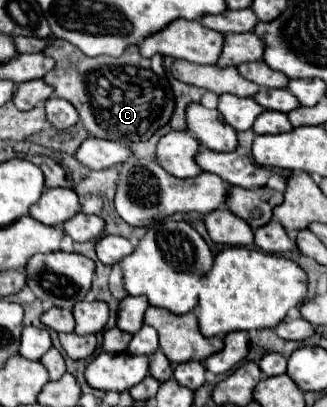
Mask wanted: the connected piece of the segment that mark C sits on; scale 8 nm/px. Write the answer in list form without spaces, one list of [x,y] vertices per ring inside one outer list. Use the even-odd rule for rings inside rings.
[[[54,40],[44,54],[54,58],[56,66],[42,80],[56,90],[56,96],[68,100],[78,110],[80,122],[92,136],[118,142],[144,142],[170,122],[176,104],[160,54],[144,58],[138,46],[130,46],[120,58],[88,58],[64,40]]]

